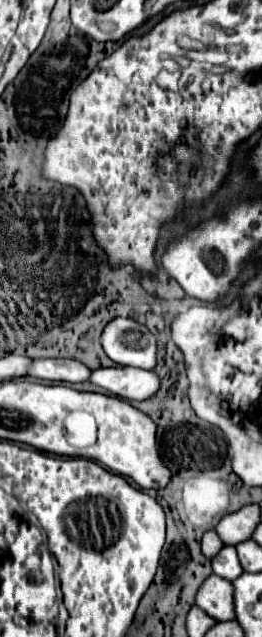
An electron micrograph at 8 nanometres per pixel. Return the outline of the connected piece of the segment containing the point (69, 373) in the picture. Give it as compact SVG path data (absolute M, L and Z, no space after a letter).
M34 360L30 368L30 376L40 378L40 380L50 380L50 382L86 382L90 378L92 370L76 360Z

